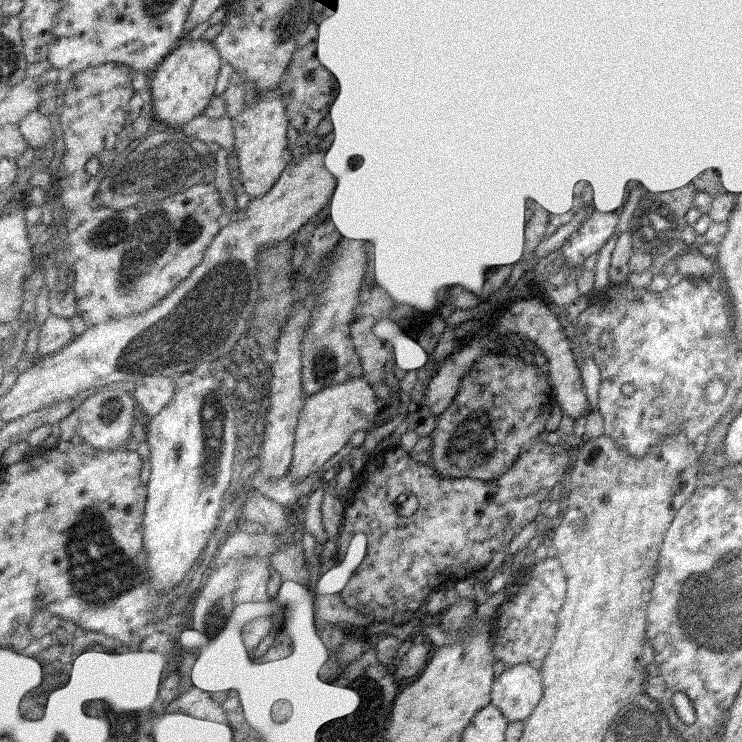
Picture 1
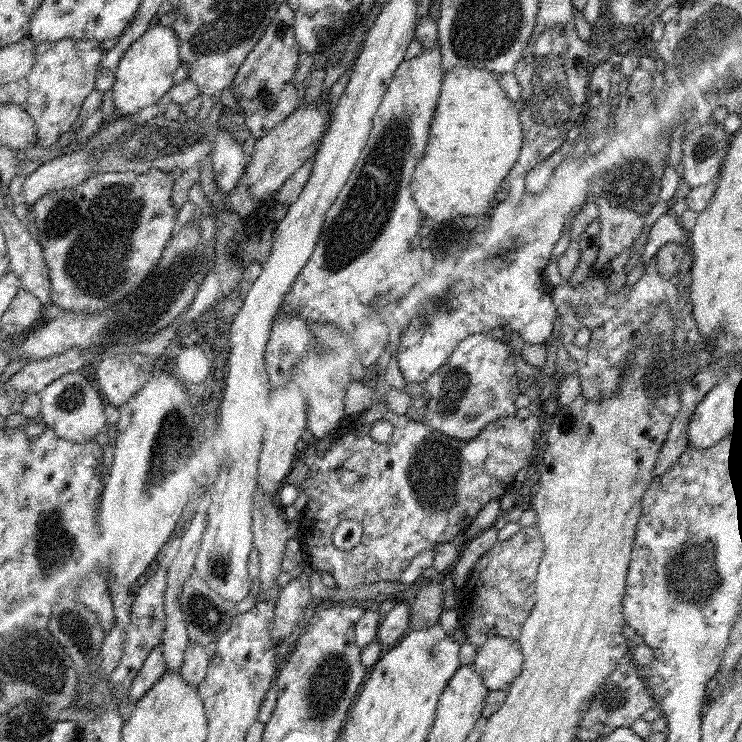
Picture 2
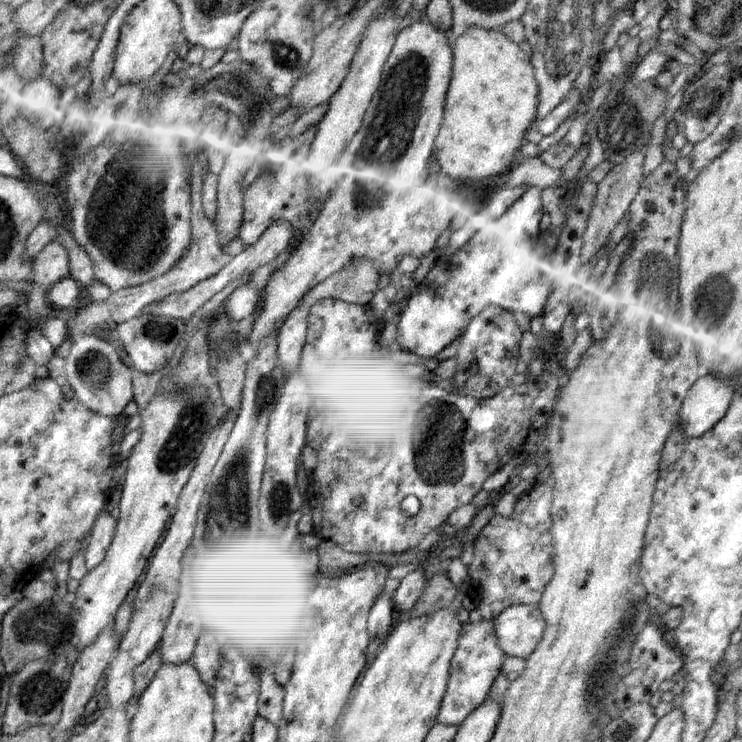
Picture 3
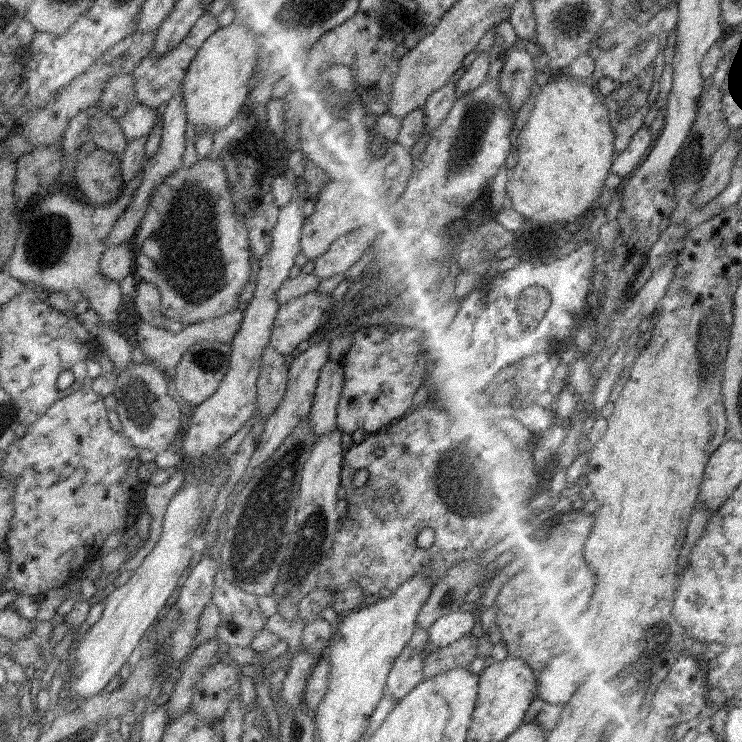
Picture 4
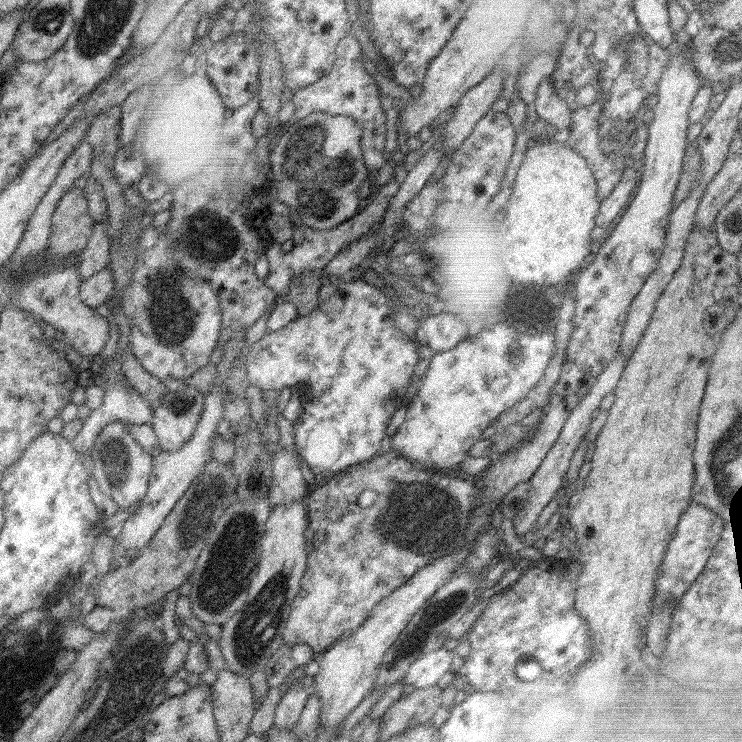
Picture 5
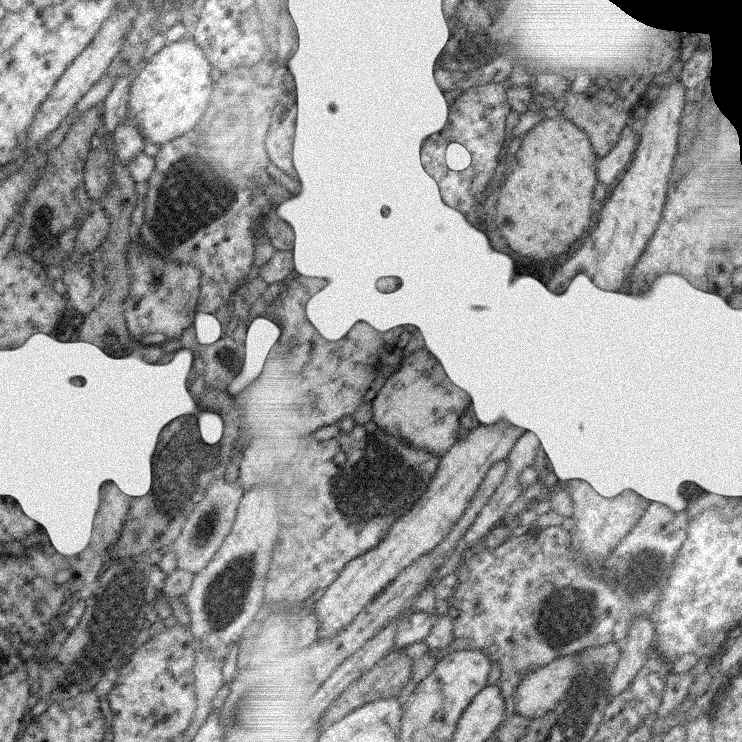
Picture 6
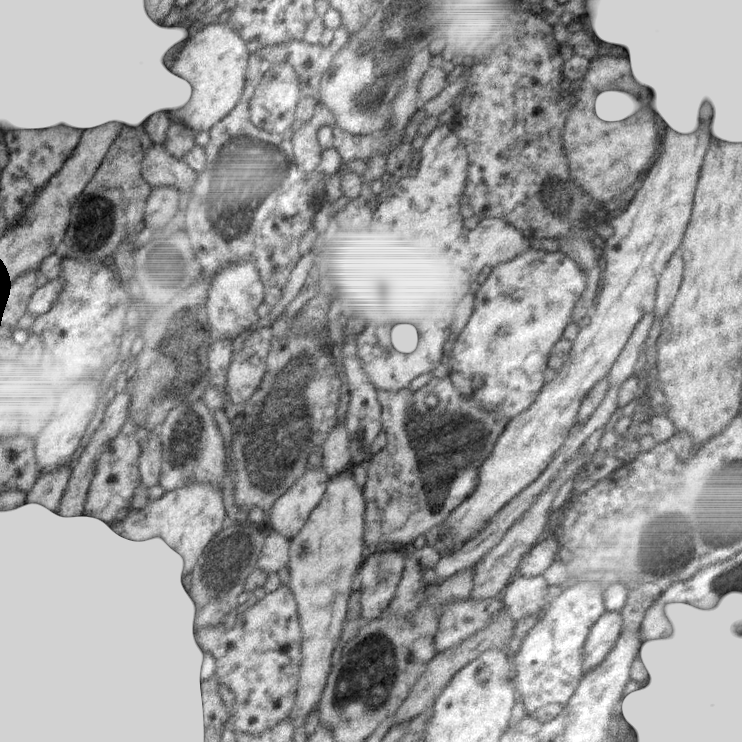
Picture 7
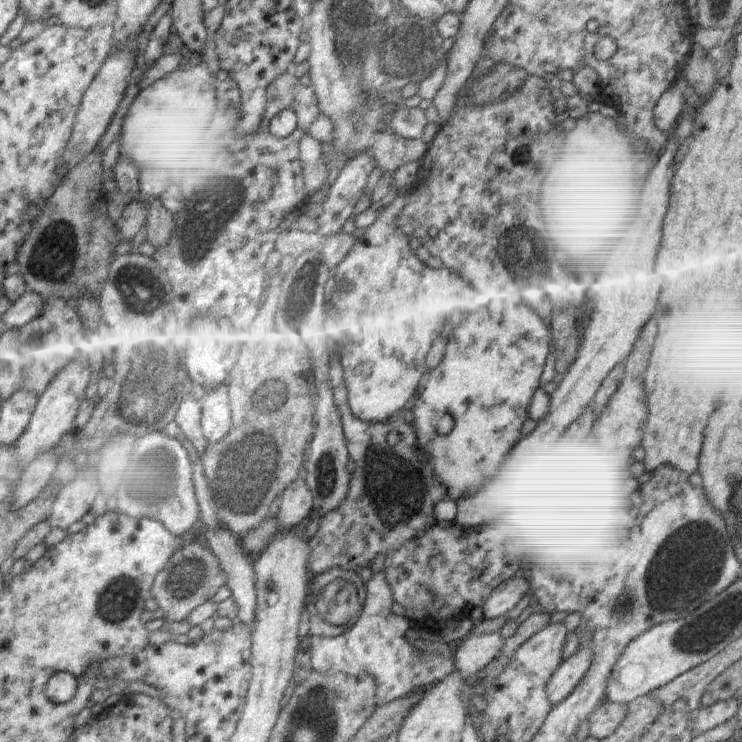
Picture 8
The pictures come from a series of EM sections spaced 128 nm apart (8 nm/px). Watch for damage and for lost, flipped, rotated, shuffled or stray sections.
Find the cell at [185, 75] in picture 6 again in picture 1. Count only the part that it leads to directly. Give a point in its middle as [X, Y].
[183, 86]

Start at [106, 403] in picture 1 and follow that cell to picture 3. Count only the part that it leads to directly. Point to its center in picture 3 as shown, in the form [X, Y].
[100, 381]

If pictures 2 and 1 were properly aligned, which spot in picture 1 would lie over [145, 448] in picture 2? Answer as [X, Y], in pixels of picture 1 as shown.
[181, 472]

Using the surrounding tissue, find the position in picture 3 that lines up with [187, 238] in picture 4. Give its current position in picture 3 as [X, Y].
[131, 219]

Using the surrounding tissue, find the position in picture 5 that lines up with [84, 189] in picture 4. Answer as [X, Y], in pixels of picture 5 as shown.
[58, 226]

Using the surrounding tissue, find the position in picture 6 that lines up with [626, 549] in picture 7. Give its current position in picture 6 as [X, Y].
[525, 617]

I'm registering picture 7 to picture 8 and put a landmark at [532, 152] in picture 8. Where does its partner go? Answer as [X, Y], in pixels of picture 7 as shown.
[561, 102]

